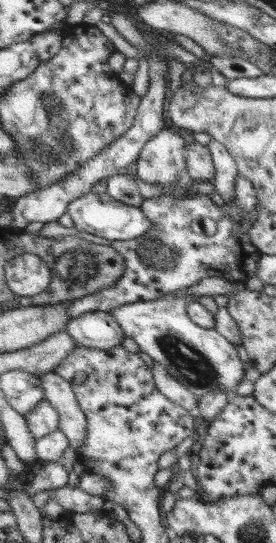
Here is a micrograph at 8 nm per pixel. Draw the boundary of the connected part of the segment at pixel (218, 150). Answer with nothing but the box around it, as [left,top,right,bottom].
[206,137,239,204]

